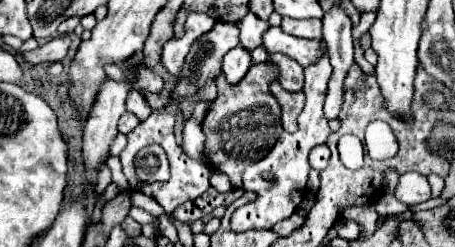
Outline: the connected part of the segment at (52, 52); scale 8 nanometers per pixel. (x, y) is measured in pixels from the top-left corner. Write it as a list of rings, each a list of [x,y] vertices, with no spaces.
[[[56,36],[48,40],[44,46],[38,46],[32,52],[24,52],[24,58],[32,64],[48,64],[48,62],[60,62],[70,48],[68,36]]]

